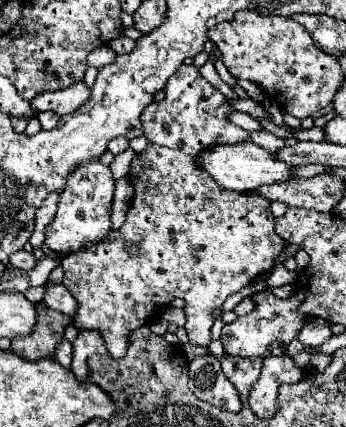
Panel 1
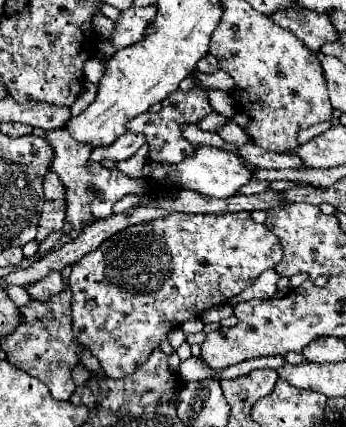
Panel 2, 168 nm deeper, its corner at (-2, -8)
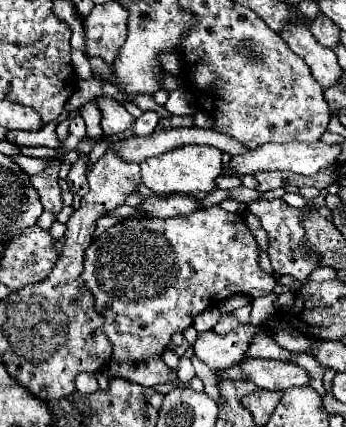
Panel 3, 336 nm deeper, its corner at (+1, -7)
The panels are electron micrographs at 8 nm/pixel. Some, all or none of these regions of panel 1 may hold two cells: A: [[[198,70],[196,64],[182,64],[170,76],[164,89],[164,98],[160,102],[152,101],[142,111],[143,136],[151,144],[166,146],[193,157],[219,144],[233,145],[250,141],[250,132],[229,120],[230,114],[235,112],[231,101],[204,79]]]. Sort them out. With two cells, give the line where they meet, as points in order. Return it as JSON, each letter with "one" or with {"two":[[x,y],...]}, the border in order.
{"A":"one"}

